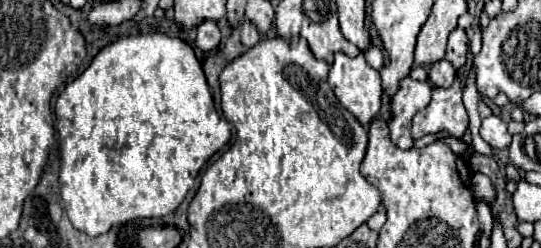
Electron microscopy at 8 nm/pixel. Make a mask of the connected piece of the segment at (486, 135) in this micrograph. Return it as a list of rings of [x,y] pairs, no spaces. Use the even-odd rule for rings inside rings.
[[[491,114],[489,118],[483,118],[483,124],[481,124],[481,138],[491,146],[491,148],[507,148],[511,144],[511,136],[507,132],[507,124]]]

